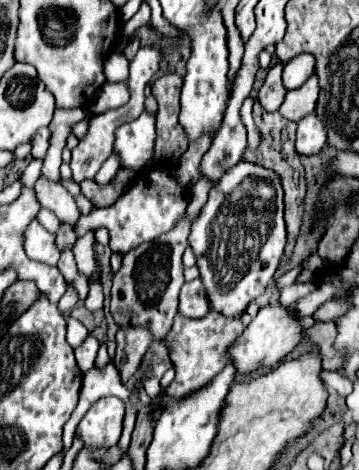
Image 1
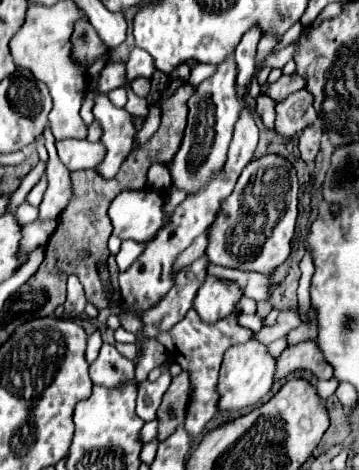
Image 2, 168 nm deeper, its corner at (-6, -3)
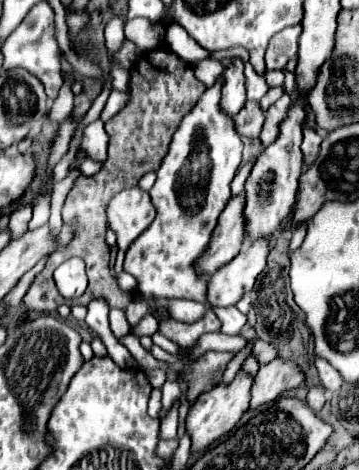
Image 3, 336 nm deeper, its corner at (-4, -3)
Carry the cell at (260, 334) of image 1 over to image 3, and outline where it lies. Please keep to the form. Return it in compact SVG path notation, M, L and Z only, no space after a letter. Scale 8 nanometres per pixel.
M238 371L236 379L230 385L220 383L212 391L206 391L206 393L198 395L198 399L194 401L194 405L190 405L188 417L186 417L186 433L192 439L190 453L198 453L198 451L208 449L214 441L218 441L222 435L226 435L228 431L234 429L234 425L240 421L240 417L248 409L250 387L252 387L252 377L246 375L246 373L242 373L242 371Z

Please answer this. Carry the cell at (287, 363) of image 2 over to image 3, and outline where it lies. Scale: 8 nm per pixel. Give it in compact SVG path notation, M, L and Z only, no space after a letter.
M274 359L268 365L262 365L254 377L248 409L252 411L264 403L270 403L300 385L302 375L298 375L298 367L290 367L290 363L282 363L282 359Z

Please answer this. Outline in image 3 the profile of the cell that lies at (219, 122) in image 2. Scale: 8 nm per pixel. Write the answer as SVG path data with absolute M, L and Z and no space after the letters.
M222 79L198 101L198 105L182 119L178 131L174 133L170 151L166 159L162 161L162 167L158 169L158 179L154 187L150 189L152 203L156 207L156 219L154 223L128 247L124 271L134 275L138 285L134 289L134 297L142 301L154 301L154 299L192 299L206 303L206 291L208 291L208 279L210 275L198 273L194 263L206 253L212 231L218 223L218 215L222 213L224 205L230 199L230 183L236 175L236 169L242 159L242 139L234 131L234 119L228 115L222 115L218 111L218 99L220 99L220 87Z

